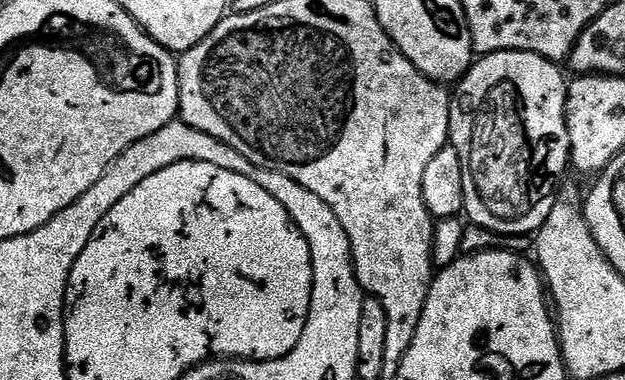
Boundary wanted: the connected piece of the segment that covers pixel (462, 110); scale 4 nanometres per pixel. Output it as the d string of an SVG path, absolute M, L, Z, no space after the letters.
M504 51L503 53L487 53L485 55L479 56L477 60L473 62L470 66L470 70L465 73L464 76L460 78L460 80L453 86L452 96L450 98L450 136L448 138L448 143L454 150L456 151L456 155L460 155L460 167L464 171L464 213L468 218L470 216L469 224L471 226L479 225L482 229L487 229L490 233L503 233L506 237L518 237L521 233L530 233L530 235L537 234L538 229L545 225L547 219L550 217L550 212L552 211L552 207L554 206L554 198L556 196L556 190L559 188L560 182L563 180L562 172L565 169L568 169L568 166L571 164L570 160L570 143L569 143L569 133L568 127L565 123L565 101L566 101L566 90L567 90L567 78L562 78L562 73L557 64L553 61L549 61L548 59L544 59L540 55L536 55L535 53L521 53L520 51Z

